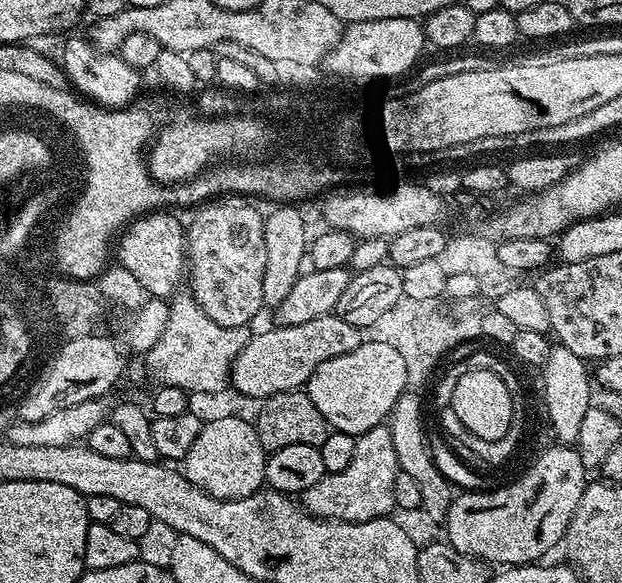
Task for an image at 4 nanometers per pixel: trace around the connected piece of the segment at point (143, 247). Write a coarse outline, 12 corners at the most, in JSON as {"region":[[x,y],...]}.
{"region":[[170,210],[139,216],[118,236],[118,266],[148,296],[184,282],[185,223]]}

